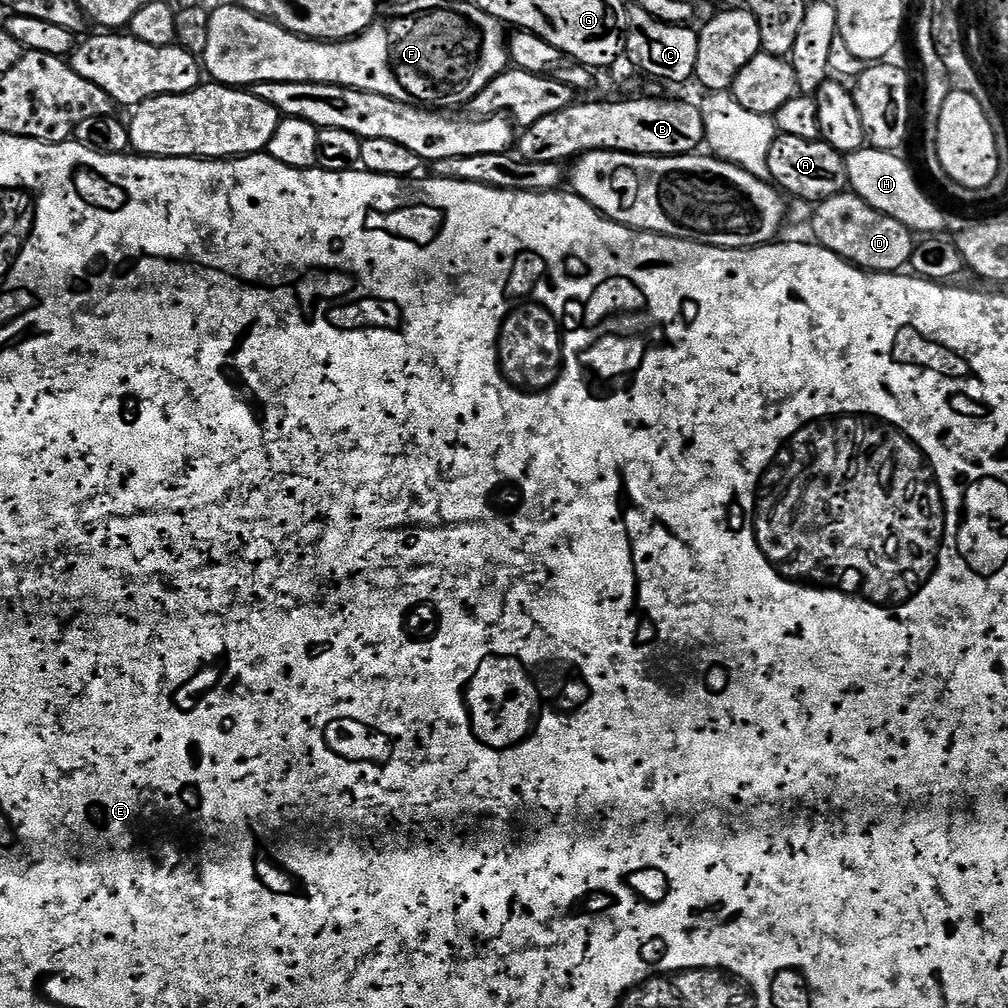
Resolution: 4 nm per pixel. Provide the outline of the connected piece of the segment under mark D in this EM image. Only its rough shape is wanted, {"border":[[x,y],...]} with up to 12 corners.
{"border":[[856,193],[821,201],[817,243],[869,271],[903,271],[912,230]]}

